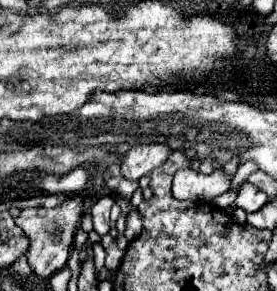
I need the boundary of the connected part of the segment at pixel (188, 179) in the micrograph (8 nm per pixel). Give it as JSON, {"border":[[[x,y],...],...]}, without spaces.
{"border":[[[220,167],[212,175],[202,175],[192,169],[180,169],[174,175],[172,193],[176,199],[212,201],[214,197],[230,191],[232,177]]]}

